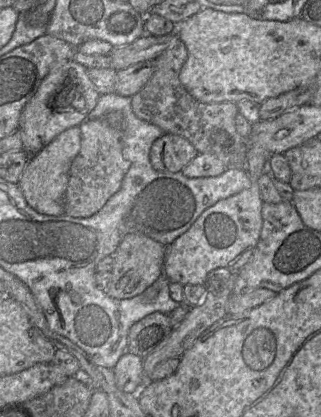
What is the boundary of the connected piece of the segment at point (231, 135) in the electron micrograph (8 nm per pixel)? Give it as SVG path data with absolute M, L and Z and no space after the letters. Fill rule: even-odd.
M173 37L173 45L154 59L154 72L146 85L131 97L131 106L134 114L141 120L161 128L166 134L174 134L188 140L198 154L208 153L221 157L227 162L227 167L245 168L245 158L248 151L246 139L241 137L235 129L235 117L238 108L234 102L201 103L195 100L182 86L179 80L180 70L187 59L187 50L184 43Z

